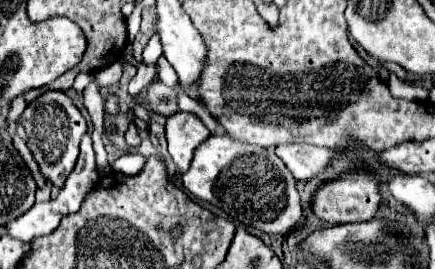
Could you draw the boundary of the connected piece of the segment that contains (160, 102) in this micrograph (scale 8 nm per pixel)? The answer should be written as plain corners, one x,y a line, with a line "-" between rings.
152,81
148,85
148,95
146,95
146,101
150,103
152,109
160,111
162,115
174,115
178,111
178,105
176,105
176,93
182,91
180,85
176,89
168,89
162,81

